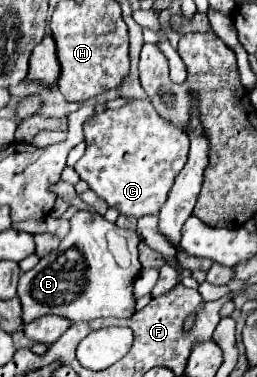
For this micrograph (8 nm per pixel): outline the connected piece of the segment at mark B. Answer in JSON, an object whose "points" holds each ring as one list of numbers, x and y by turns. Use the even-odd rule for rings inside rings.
{"points":[[78,211,70,219,70,225,72,229,62,239,60,247,42,257,32,271,20,275,18,297,22,303,22,323,28,325,48,313,68,317,74,323,96,317,132,317,136,313,134,281,142,271,138,261,140,237,136,231,122,229,122,237,126,237,132,255,132,263,122,267,116,263,106,241,106,233,118,229,116,223,108,223,102,215,92,211]]}

